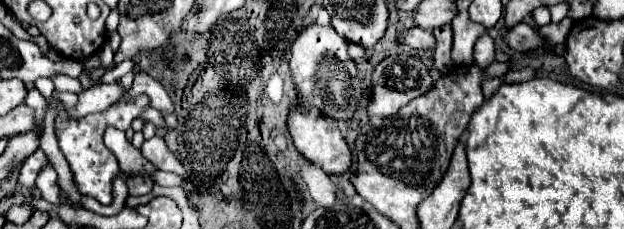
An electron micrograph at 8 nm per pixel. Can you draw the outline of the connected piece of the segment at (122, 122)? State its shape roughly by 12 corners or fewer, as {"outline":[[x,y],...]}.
{"outline":[[147,95],[79,121],[59,113],[59,149],[81,195],[113,201],[121,173],[105,147],[107,127],[129,129]]}

